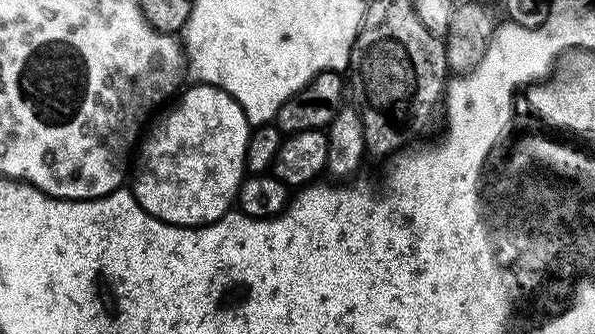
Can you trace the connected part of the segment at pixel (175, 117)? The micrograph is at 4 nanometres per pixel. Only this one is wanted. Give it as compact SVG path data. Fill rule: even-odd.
M201 83L192 87L177 97L179 100L175 108L167 107L167 112L149 125L137 145L136 159L132 164L132 191L138 205L148 214L169 224L178 224L181 228L200 228L203 224L211 224L235 207L238 191L242 189L242 181L247 175L246 151L252 131L244 109L224 90Z

